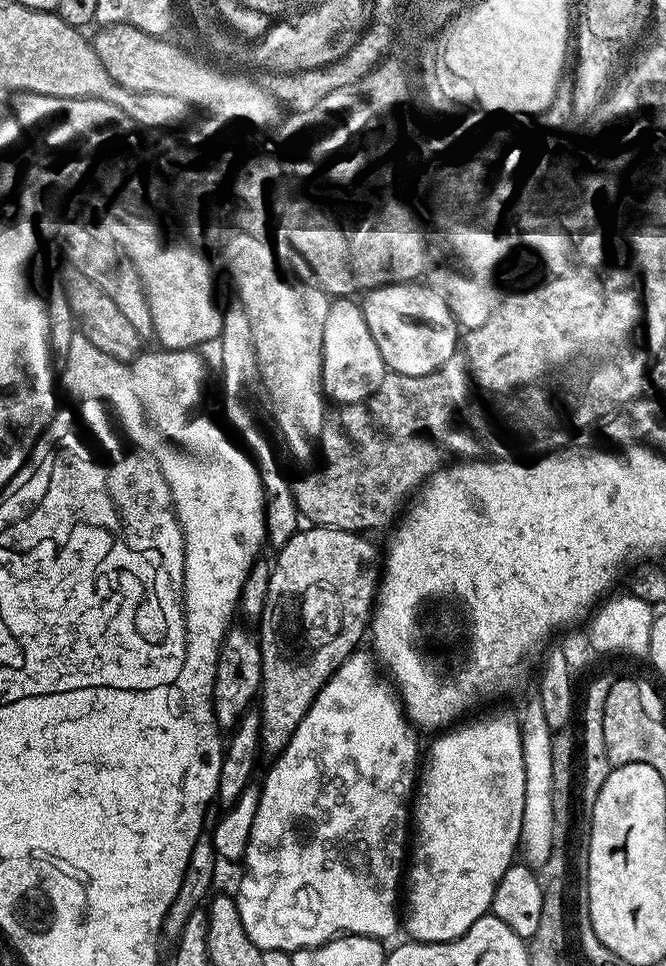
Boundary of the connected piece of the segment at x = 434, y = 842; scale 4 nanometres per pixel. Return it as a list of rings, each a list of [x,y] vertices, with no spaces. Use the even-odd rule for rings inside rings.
[[[492,712],[489,716],[480,716],[477,720],[468,720],[457,728],[449,727],[441,731],[440,736],[428,748],[428,761],[423,761],[422,771],[418,776],[418,783],[414,788],[414,807],[410,812],[410,820],[414,825],[414,831],[410,836],[410,863],[406,868],[406,900],[408,896],[408,909],[402,912],[402,928],[409,932],[413,941],[422,944],[441,944],[447,940],[456,940],[464,936],[478,918],[482,918],[492,906],[494,890],[506,874],[506,870],[514,863],[520,847],[520,835],[522,834],[523,802],[525,801],[525,771],[523,769],[523,746],[520,741],[520,725],[513,721],[504,712]]]

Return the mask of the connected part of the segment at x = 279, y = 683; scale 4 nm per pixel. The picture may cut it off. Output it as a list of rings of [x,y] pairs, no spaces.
[[[304,526],[296,531],[287,542],[282,545],[275,553],[276,561],[271,561],[270,567],[270,586],[266,590],[266,606],[262,610],[258,621],[258,639],[260,641],[260,653],[262,654],[262,678],[260,679],[260,690],[258,693],[258,711],[260,713],[260,744],[261,751],[270,758],[274,758],[288,744],[288,737],[297,728],[298,722],[301,721],[317,693],[320,692],[322,686],[330,679],[338,670],[338,666],[342,666],[342,662],[347,656],[357,651],[360,639],[365,639],[366,633],[370,628],[372,618],[372,610],[376,598],[376,590],[380,586],[380,577],[382,575],[382,556],[376,553],[374,545],[368,541],[367,535],[358,532],[347,532],[346,530],[334,530],[333,528],[322,528],[319,526]]]

